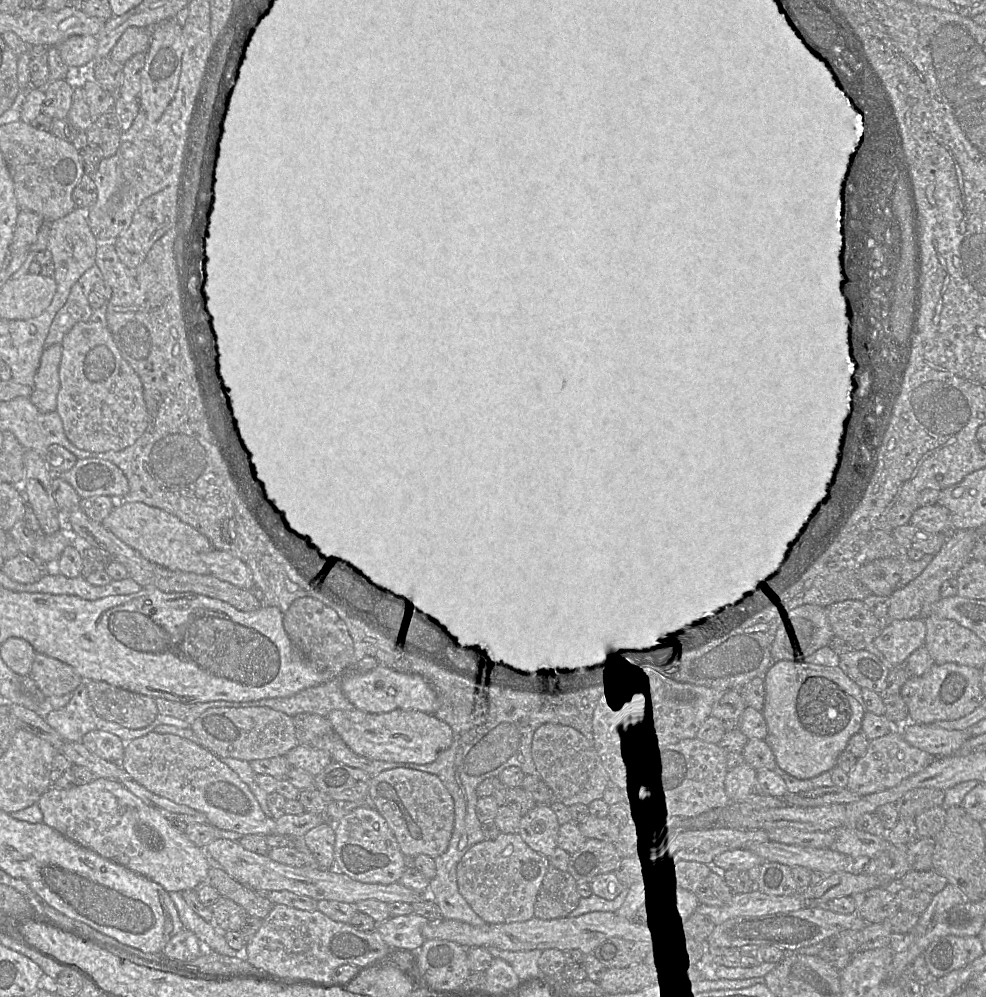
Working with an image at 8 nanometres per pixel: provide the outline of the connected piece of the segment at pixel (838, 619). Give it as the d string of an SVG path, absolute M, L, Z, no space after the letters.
M846 600L826 609L834 636L843 639L855 650L864 650L873 644L885 623L862 600Z

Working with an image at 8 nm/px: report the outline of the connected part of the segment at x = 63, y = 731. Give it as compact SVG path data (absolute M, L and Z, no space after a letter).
M82 681L82 683L80 683L79 686L72 692L71 700L65 707L59 710L49 711L45 715L44 719L47 722L47 724L50 727L52 727L60 736L71 742L81 742L82 737L86 733L93 730L102 730L112 733L118 736L124 743L127 743L135 738L142 737L148 734L149 732L154 731L155 727L158 727L162 724L176 726L182 729L190 728L190 725L181 719L177 719L172 716L162 715L159 713L150 725L141 729L128 729L116 723L108 722L97 716L94 710L92 709L84 681Z

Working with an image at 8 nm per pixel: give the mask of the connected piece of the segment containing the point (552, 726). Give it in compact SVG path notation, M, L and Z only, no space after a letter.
M556 723L543 724L533 735L531 752L537 773L552 789L555 800L570 807L575 804L588 806L594 800L602 799L610 780L595 749L593 731L592 738L587 738L584 734L571 726Z

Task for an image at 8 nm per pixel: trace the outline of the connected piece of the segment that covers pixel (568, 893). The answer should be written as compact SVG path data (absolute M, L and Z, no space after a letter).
M549 865L535 900L534 917L542 920L567 917L580 898L573 877Z

